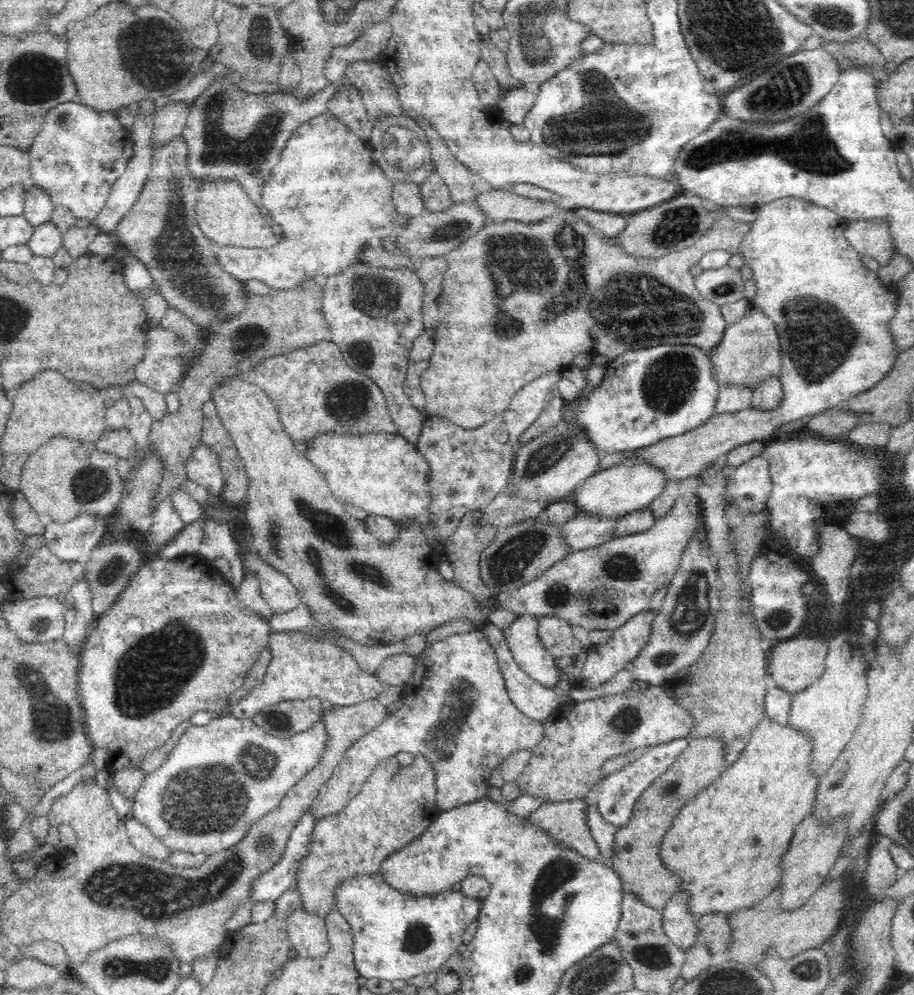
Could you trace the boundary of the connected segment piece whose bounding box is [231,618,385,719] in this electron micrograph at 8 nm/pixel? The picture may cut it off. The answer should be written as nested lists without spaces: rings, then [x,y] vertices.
[[[314,618],[314,621],[316,621],[316,625],[318,625],[318,627],[320,627],[320,629],[324,631],[324,634],[322,634],[322,636],[318,636],[318,638],[315,638],[313,634],[309,634],[309,632],[274,632],[274,633],[271,633],[271,635],[269,636],[268,647],[270,649],[272,658],[271,658],[269,667],[267,668],[266,676],[264,677],[264,680],[258,686],[255,686],[246,695],[246,698],[240,699],[238,702],[236,702],[236,704],[234,704],[234,706],[232,706],[232,710],[231,710],[232,716],[235,716],[236,718],[250,718],[251,719],[251,718],[254,718],[256,714],[260,714],[260,711],[266,708],[266,706],[274,705],[277,702],[282,702],[286,700],[292,700],[292,701],[306,700],[306,698],[312,698],[312,697],[319,698],[320,700],[326,700],[326,702],[330,702],[330,704],[333,704],[334,707],[335,706],[352,706],[352,704],[360,704],[360,702],[366,702],[366,700],[372,700],[372,698],[374,700],[378,700],[378,696],[380,696],[380,692],[384,690],[385,684],[382,683],[382,681],[380,681],[378,677],[376,677],[376,674],[368,674],[368,672],[362,670],[361,665],[357,663],[357,660],[345,648],[342,648],[340,646],[337,646],[337,644],[335,644],[335,638],[338,635],[336,634],[336,632],[333,632],[333,630],[327,630],[327,628],[325,628],[325,626],[321,626],[321,624],[319,624],[319,621],[315,620],[315,618]]]

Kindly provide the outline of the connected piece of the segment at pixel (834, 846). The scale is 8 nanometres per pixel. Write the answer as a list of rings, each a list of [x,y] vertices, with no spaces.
[[[811,813],[799,826],[796,826],[790,846],[781,856],[780,870],[783,875],[779,882],[782,888],[778,904],[780,910],[792,910],[803,906],[821,888],[828,872],[838,860],[847,837],[848,823],[844,819],[832,825],[822,825]]]

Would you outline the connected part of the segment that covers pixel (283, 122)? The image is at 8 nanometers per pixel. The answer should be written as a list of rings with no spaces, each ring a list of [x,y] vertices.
[[[218,78],[192,104],[181,134],[188,147],[192,176],[198,183],[238,180],[248,197],[260,196],[291,134],[307,120],[327,112],[327,102],[342,88],[342,81],[316,92],[310,100],[299,100],[286,91],[250,94],[236,87],[231,78]]]

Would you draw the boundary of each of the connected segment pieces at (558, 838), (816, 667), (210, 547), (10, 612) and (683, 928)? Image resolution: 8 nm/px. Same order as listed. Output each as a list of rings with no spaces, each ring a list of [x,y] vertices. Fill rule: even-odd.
[[[589,796],[567,802],[542,803],[528,816],[528,823],[540,827],[558,844],[584,858],[601,860],[599,848],[586,823],[585,810]]]
[[[825,634],[813,637],[796,635],[782,640],[770,648],[769,665],[767,669],[774,680],[775,686],[792,694],[800,692],[814,682],[818,682],[825,669],[825,658],[828,652],[829,638]]]
[[[213,520],[206,522],[199,557],[206,558],[210,562],[214,562],[216,558],[226,558],[233,570],[227,577],[233,588],[240,586],[240,582],[244,580],[246,574],[242,568],[243,556],[236,549],[236,542],[228,524],[217,524]]]
[[[32,597],[1,604],[9,629],[24,642],[50,642],[63,638],[64,603],[56,597]]]
[[[679,891],[661,910],[666,936],[681,949],[697,944],[699,938],[698,918],[689,911],[689,904],[690,895]]]

